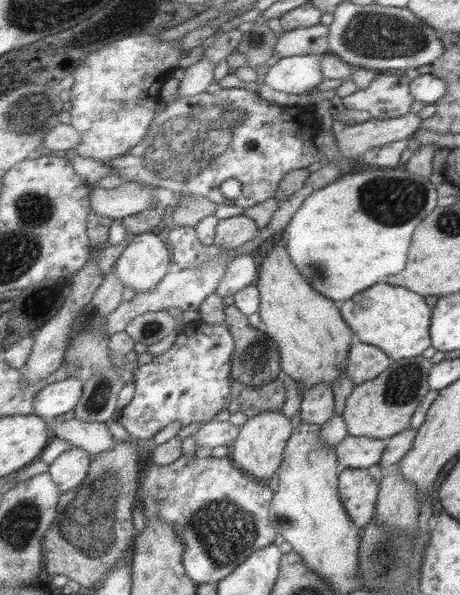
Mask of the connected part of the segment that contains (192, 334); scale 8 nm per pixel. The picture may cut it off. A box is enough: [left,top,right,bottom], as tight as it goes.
[117,320,235,440]

